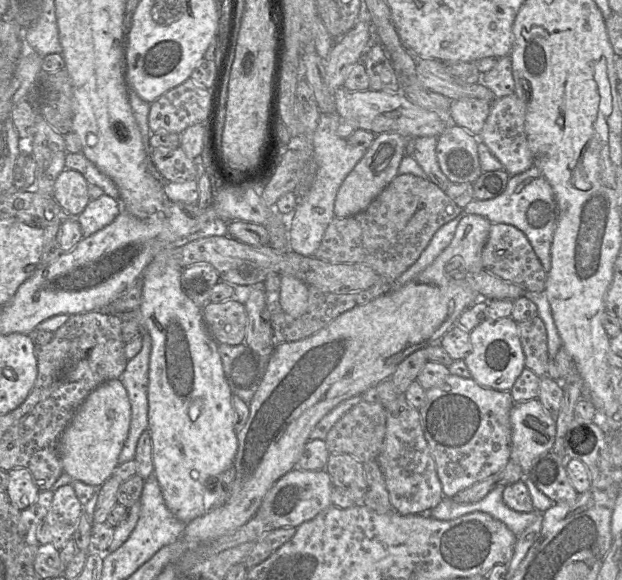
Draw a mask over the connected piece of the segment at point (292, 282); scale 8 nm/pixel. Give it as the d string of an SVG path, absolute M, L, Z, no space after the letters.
M291 275L281 276L279 302L286 314L301 317L308 307L307 285Z

